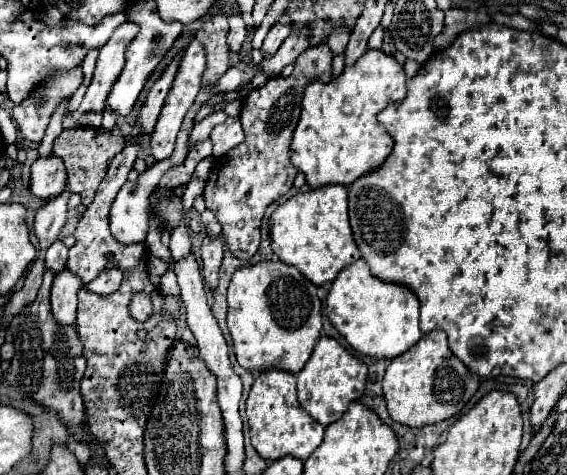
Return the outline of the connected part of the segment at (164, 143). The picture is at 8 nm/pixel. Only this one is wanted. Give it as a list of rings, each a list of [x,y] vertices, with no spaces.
[[[192,40],[186,50],[184,50],[184,56],[180,60],[180,66],[178,66],[178,72],[176,72],[176,78],[174,78],[174,84],[164,100],[164,108],[158,116],[158,122],[156,122],[156,128],[152,132],[152,140],[150,140],[150,148],[152,148],[152,156],[154,160],[164,160],[164,158],[170,158],[172,152],[174,152],[174,142],[176,142],[176,134],[180,132],[180,126],[182,126],[182,120],[186,116],[186,112],[190,110],[190,106],[194,104],[194,98],[198,96],[200,92],[200,76],[206,68],[206,52],[202,48],[202,44],[198,40]]]

